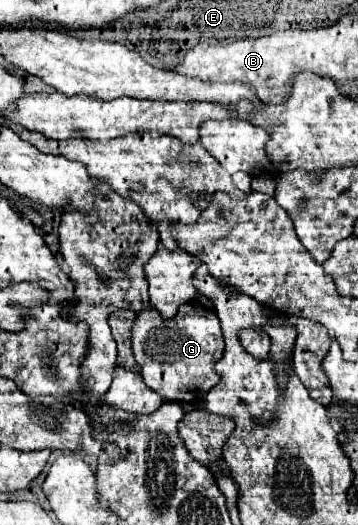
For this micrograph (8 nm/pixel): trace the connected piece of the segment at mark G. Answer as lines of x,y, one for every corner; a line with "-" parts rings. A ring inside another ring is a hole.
191,301
179,307
179,313
173,319
163,319
155,307
149,307
149,311
137,315
131,337
143,381
165,401
195,405
201,403
205,393
219,383
215,363
224,353
225,340
215,311
205,309
201,303

